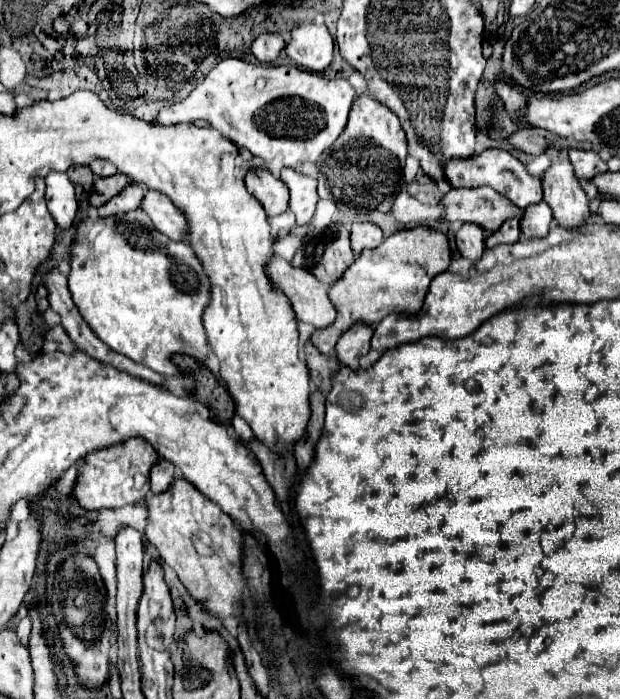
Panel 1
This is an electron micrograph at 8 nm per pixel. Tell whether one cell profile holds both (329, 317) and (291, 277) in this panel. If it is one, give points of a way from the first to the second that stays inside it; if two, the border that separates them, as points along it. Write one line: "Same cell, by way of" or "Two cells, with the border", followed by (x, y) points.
Same cell, by way of (311, 296)

